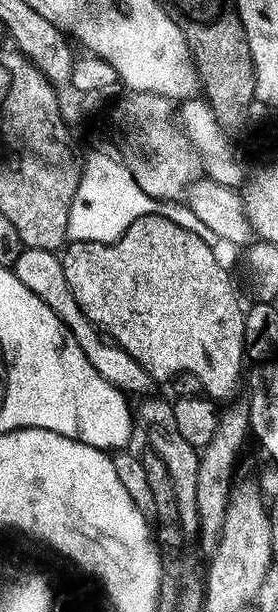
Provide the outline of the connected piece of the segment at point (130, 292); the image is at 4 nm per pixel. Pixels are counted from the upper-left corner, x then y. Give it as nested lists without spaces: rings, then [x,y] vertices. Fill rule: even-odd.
[[[158,211],[148,213],[139,219],[135,219],[135,223],[131,223],[131,227],[127,227],[127,231],[123,231],[123,235],[115,241],[107,243],[99,243],[98,241],[69,241],[64,246],[63,252],[60,254],[61,266],[63,267],[63,275],[67,281],[67,287],[70,288],[71,295],[74,296],[75,303],[79,305],[83,315],[87,315],[87,319],[93,325],[94,329],[100,331],[113,344],[118,345],[123,351],[127,351],[127,355],[131,355],[131,359],[135,359],[135,363],[139,363],[148,371],[154,382],[161,383],[168,377],[173,377],[176,373],[190,373],[199,384],[202,385],[204,392],[208,394],[214,402],[225,403],[230,400],[228,398],[237,389],[237,384],[242,384],[243,369],[241,373],[241,361],[245,357],[245,314],[246,310],[241,309],[241,305],[237,302],[237,293],[233,290],[233,281],[229,278],[227,270],[221,266],[221,261],[215,254],[205,254],[205,241],[197,233],[192,233],[189,229],[184,229],[181,225],[176,225],[169,217],[164,217],[164,212]]]

